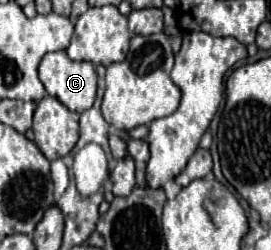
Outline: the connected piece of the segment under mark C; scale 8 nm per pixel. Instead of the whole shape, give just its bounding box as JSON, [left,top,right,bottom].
[40,51,96,113]

